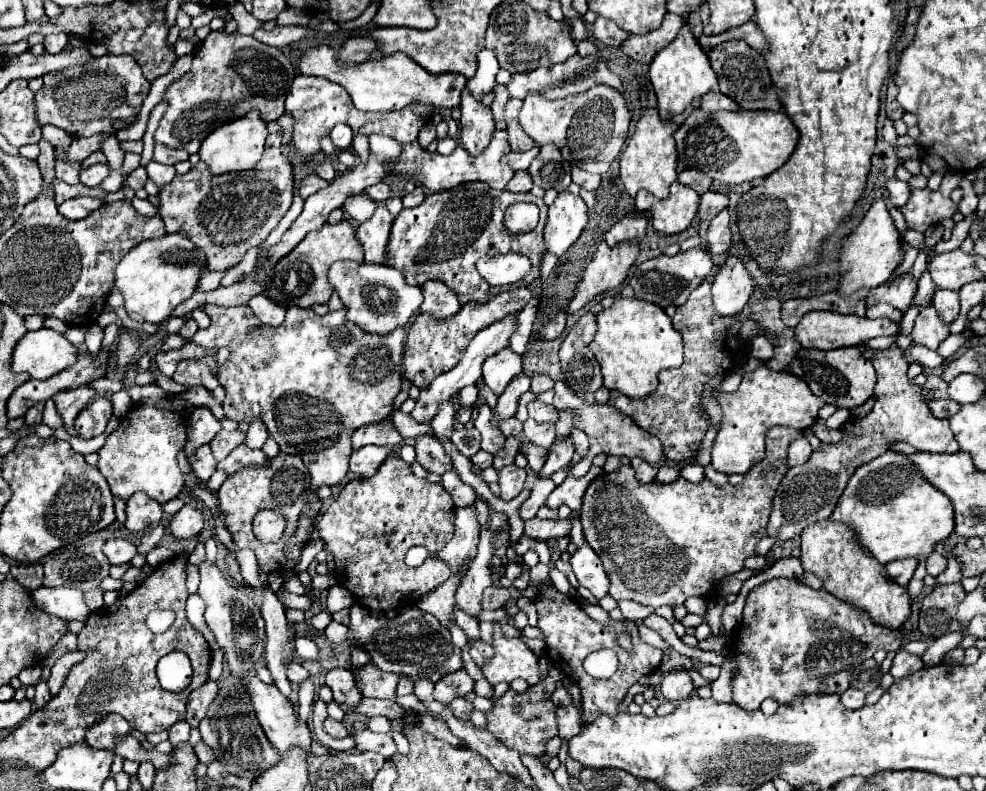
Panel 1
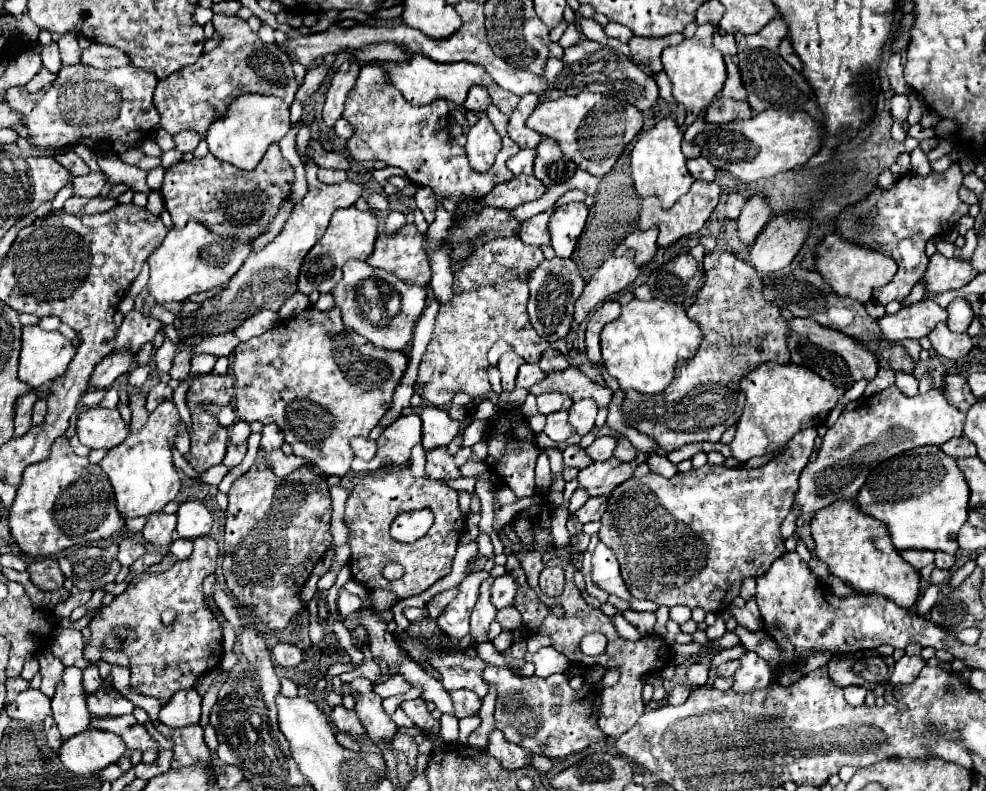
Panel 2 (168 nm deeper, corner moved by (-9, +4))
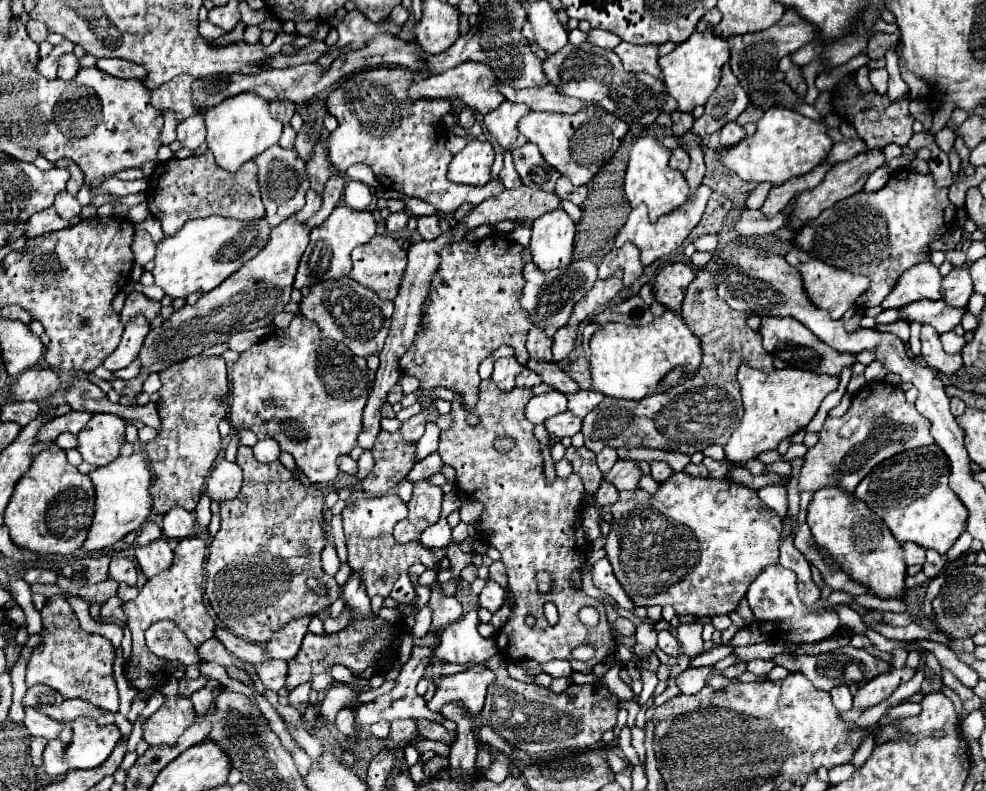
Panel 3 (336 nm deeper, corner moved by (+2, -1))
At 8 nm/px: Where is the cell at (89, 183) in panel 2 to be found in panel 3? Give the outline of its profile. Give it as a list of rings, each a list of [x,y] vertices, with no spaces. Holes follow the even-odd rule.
[[[67,191],[57,193],[55,207],[57,207],[57,213],[61,213],[63,219],[73,219],[73,217],[77,217],[81,213],[81,203],[77,201],[77,197],[73,197]]]

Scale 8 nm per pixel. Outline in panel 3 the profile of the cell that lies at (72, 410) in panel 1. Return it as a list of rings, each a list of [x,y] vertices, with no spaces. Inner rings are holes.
[[[133,317],[125,325],[123,339],[121,339],[119,347],[115,349],[115,353],[111,353],[103,361],[103,367],[109,371],[117,371],[117,369],[127,367],[137,357],[147,333],[149,333],[149,321],[145,321],[145,317]]]

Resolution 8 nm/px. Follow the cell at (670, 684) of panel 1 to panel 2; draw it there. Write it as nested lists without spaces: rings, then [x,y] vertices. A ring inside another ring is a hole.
[[[692,664],[688,668],[688,682],[692,684],[692,688],[704,686],[706,680],[708,680],[708,666],[704,666],[704,664]]]

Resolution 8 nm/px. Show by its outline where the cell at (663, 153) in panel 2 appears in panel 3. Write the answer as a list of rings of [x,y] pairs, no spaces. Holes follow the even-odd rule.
[[[655,137],[637,139],[629,153],[623,189],[625,189],[625,195],[627,195],[627,201],[631,207],[637,207],[641,203],[647,205],[651,221],[657,221],[661,215],[677,209],[689,195],[689,185],[687,185],[685,177],[667,165],[669,157],[671,157],[671,151],[667,147],[663,147]]]

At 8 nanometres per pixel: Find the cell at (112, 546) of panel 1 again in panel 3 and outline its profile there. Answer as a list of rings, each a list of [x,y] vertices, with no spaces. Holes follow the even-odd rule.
[[[121,555],[111,557],[111,563],[109,563],[109,579],[115,579],[117,583],[123,581],[127,585],[135,585],[137,583],[135,563],[129,557],[121,557]]]

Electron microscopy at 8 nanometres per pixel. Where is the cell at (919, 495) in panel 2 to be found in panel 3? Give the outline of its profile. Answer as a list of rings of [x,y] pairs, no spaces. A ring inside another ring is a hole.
[[[937,445],[903,451],[883,461],[881,465],[873,467],[873,471],[857,485],[853,495],[859,501],[865,501],[885,521],[885,525],[899,543],[913,541],[923,549],[935,549],[937,553],[945,555],[965,529],[965,505],[961,505],[959,497],[949,487],[949,459],[945,457],[945,453],[941,453]]]

